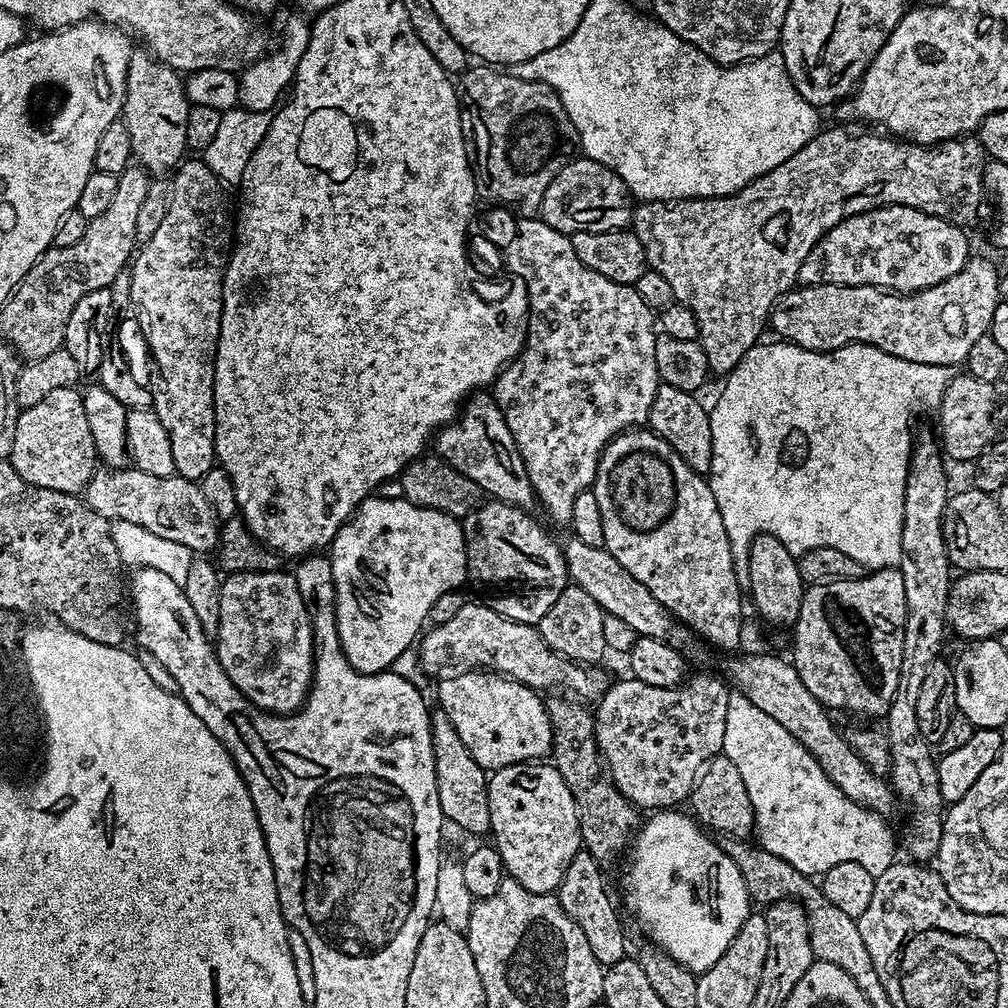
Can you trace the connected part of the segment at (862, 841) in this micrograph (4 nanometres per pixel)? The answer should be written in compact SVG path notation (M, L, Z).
M732 694L728 696L726 706L726 734L724 735L723 755L738 766L738 774L742 774L742 782L746 782L746 794L750 794L750 802L756 815L755 839L760 847L770 854L778 854L794 870L804 876L819 877L830 866L838 866L838 862L858 862L858 866L866 866L872 876L878 877L897 859L898 840L892 837L887 828L885 817L856 804L834 786L834 782L818 766L818 762L803 746L770 714L762 714L754 702L744 696Z

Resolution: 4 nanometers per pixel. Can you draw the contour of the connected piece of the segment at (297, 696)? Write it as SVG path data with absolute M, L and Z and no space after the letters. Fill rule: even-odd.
M291 571L234 572L225 575L222 580L222 606L218 606L218 634L214 640L222 670L226 670L230 682L234 682L234 686L238 686L238 690L252 704L267 712L287 714L295 712L308 697L316 648L312 644L310 618Z

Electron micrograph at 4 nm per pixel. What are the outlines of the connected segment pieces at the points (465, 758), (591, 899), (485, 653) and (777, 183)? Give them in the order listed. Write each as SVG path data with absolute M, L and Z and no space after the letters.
M433 711L431 718L438 802L444 819L449 825L457 824L462 831L469 832L472 836L487 837L492 831L492 823L490 822L486 770L478 766L478 762L474 762L474 754L466 750L462 738L458 738L458 730L454 730L454 722L450 722L445 712Z
M586 850L576 852L574 858L570 858L570 866L566 866L566 874L562 874L558 899L562 910L566 910L566 914L574 918L574 922L578 922L594 958L598 958L600 964L607 966L625 959L630 943L628 944L627 938L624 937L624 924L612 905L612 896L604 885L604 872L600 868L603 868L601 861L596 860Z
M465 602L454 618L431 625L419 637L420 661L427 676L443 678L461 670L487 670L509 676L528 688L563 690L584 702L599 701L604 695L610 677L603 672L603 667L577 664L574 660L559 656L550 650L550 646L546 646L539 627L514 622L495 612L487 602L479 603Z
M825 127L823 130L817 132L814 139L811 140L806 146L802 146L802 150L798 150L798 154L794 154L790 158L786 158L786 162L782 162L782 166L774 166L774 170L770 170L766 175L758 177L756 180L751 180L749 184L745 188L739 188L733 196L707 196L704 200L646 200L640 203L637 203L635 207L632 209L632 222L630 225L631 231L635 232L636 237L638 238L638 242L642 242L642 250L646 254L646 258L648 259L647 267L651 269L651 271L657 272L658 274L662 274L662 278L666 278L666 282L670 282L670 290L674 290L674 294L676 295L675 303L677 304L685 304L691 312L696 316L696 321L698 322L698 330L699 334L699 342L702 347L704 347L704 353L706 354L706 362L708 363L708 371L711 373L713 377L723 378L728 375L728 373L734 370L734 366L738 366L738 362L742 362L742 358L746 353L749 352L750 349L755 348L758 341L761 339L760 336L764 332L766 332L766 325L769 323L770 317L772 315L772 307L778 303L780 297L787 294L787 292L792 291L794 285L800 279L800 267L802 266L802 262L806 262L806 254L810 254L810 250L814 250L814 246L822 237L824 237L825 232L828 231L829 228L833 228L834 226L838 226L842 221L846 218L850 218L851 216L856 216L859 212L869 212L870 210L874 210L875 208L884 208L887 204L901 204L902 206L910 206L911 208L917 208L918 210L922 210L926 214L930 214L931 216L942 216L945 217L952 224L958 224L961 226L969 226L968 224L972 224L976 219L980 216L980 207L983 206L984 200L986 204L986 193L984 190L984 166L986 163L986 153L984 147L980 145L979 139L976 138L957 138L955 140L943 140L940 144L913 144L909 141L902 140L899 138L893 138L888 134L881 134L876 130L868 130L872 132L855 132L852 128L828 128Z

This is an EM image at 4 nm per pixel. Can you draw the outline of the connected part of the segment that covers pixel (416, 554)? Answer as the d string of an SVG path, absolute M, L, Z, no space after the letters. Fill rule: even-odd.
M373 494L363 500L357 507L352 517L338 530L338 534L330 545L330 559L334 570L334 590L336 591L336 617L338 618L338 638L350 666L359 672L387 672L392 667L394 658L398 654L409 651L417 643L422 629L425 627L430 606L434 606L435 600L447 592L457 591L460 583L468 580L468 559L466 558L466 546L464 545L464 525L459 519L445 512L423 508L412 504L406 499L397 498L391 500L388 496Z

